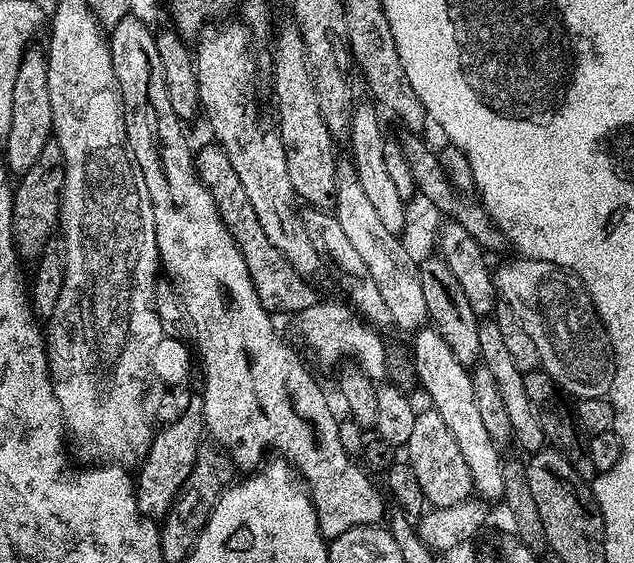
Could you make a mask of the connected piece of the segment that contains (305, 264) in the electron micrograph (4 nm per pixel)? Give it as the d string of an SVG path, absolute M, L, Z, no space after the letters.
M227 21L224 25L215 23L204 28L197 41L199 49L197 45L194 54L194 84L199 85L203 113L211 120L211 133L215 136L212 138L225 151L225 155L229 155L229 163L233 163L233 171L237 171L237 179L241 179L241 187L245 187L249 203L253 203L253 212L257 214L257 223L261 223L261 231L265 231L269 243L273 243L273 247L289 259L293 271L311 279L319 268L324 267L325 261L314 249L305 231L300 206L295 206L295 188L289 181L289 167L279 130L263 125L259 118L255 61L251 58L252 34L246 24L236 21Z

